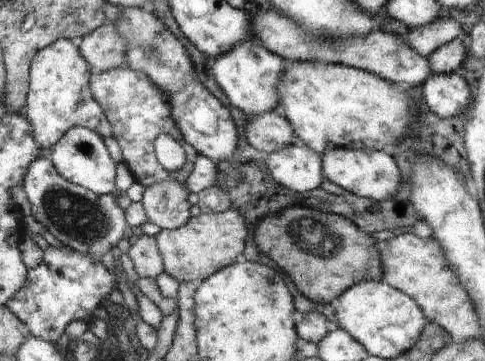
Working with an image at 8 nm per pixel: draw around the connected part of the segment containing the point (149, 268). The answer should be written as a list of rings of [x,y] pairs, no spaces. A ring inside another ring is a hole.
[[[142,235],[133,239],[128,255],[139,278],[156,279],[161,273],[164,273],[163,261],[155,237]]]

